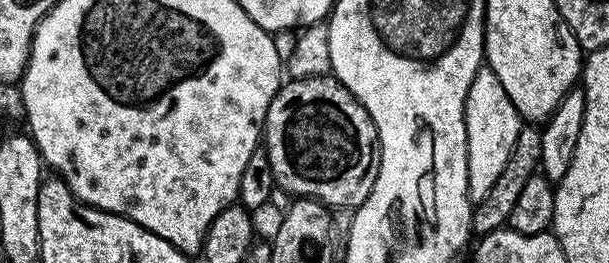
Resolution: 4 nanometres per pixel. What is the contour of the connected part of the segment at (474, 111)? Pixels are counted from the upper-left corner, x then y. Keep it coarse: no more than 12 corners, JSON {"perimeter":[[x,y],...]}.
{"perimeter":[[487,69],[466,93],[468,193],[498,181],[522,120]]}

